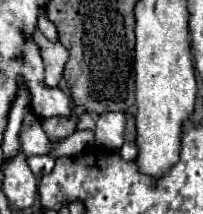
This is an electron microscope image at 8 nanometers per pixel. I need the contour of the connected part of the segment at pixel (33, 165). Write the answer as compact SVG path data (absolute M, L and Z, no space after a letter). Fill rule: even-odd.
M43 154L43 156L29 156L27 164L35 176L43 176L43 174L49 174L53 170L55 160L53 160L53 156Z

